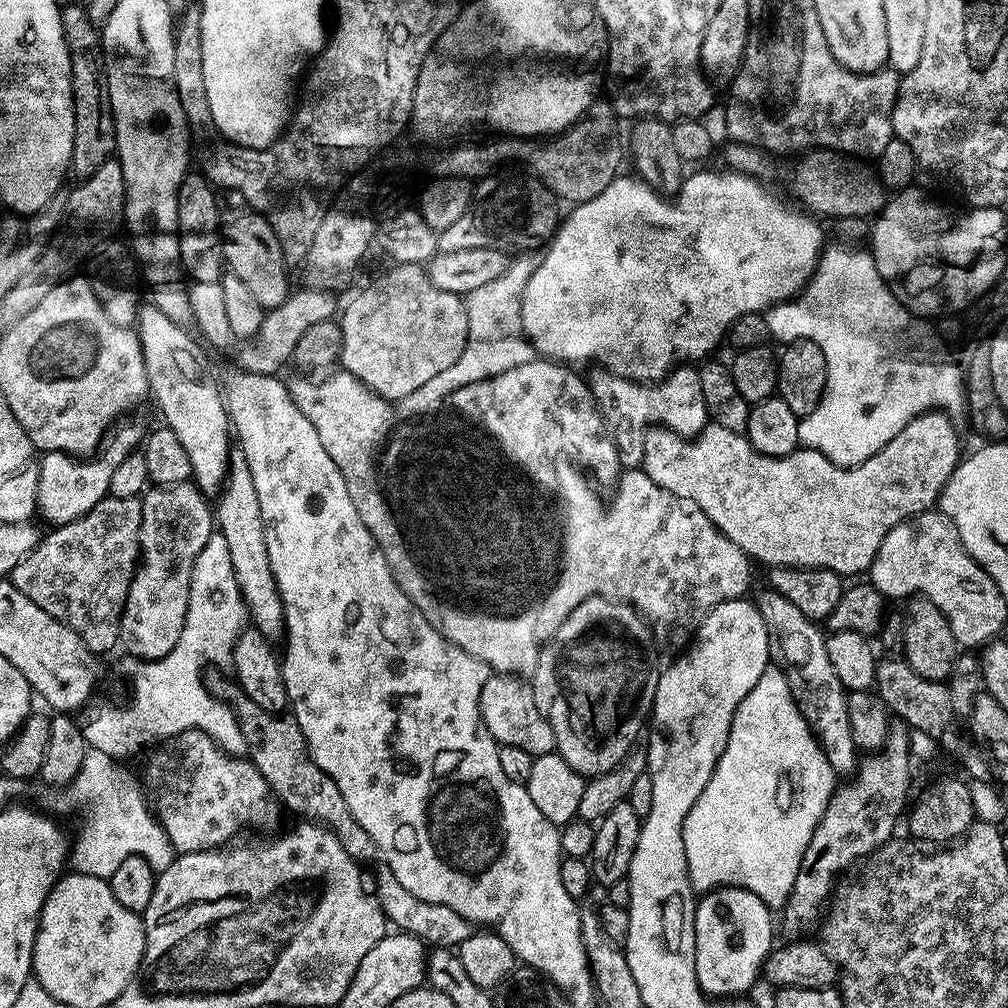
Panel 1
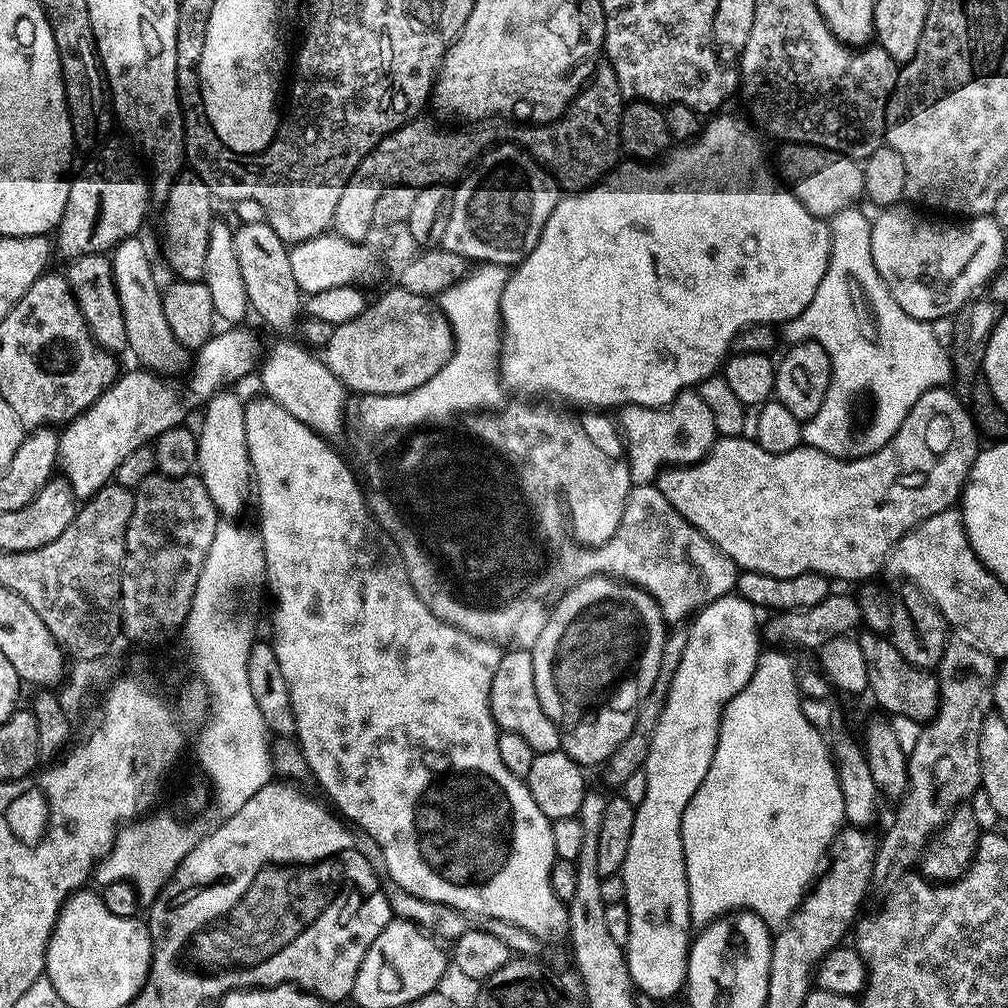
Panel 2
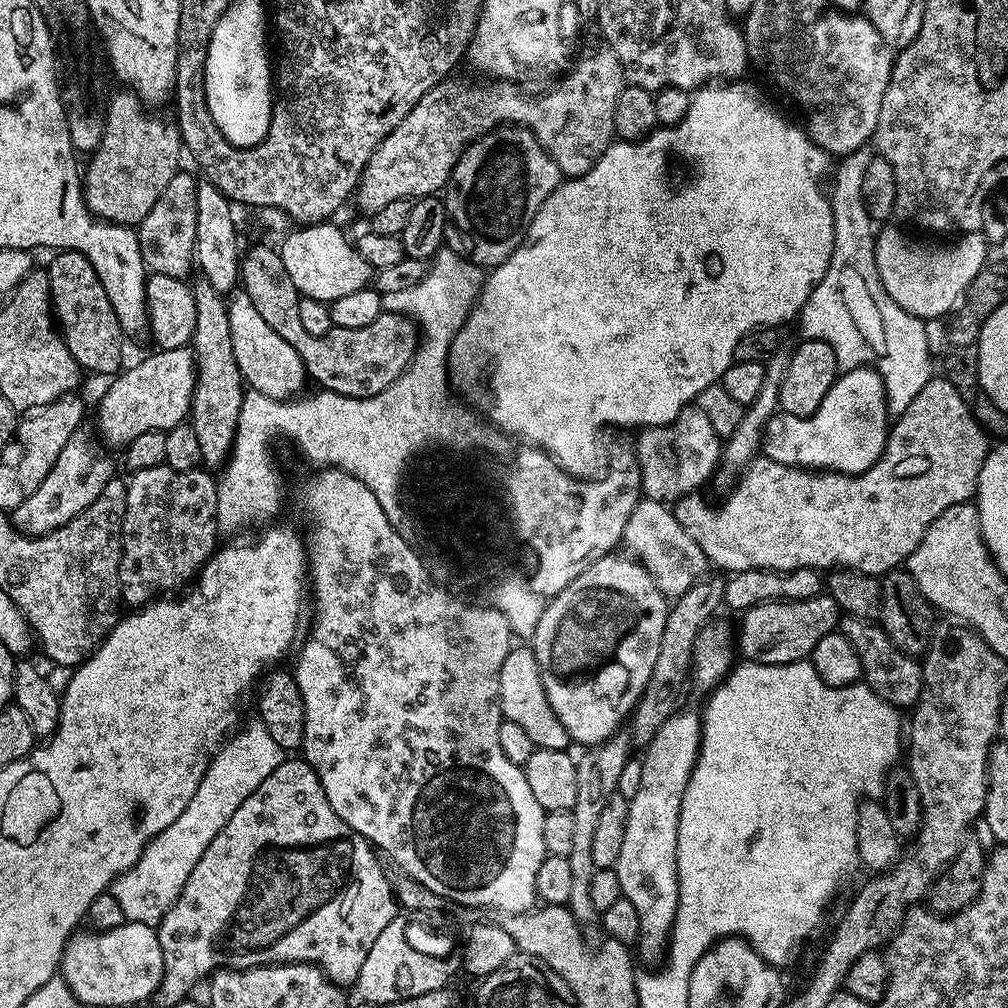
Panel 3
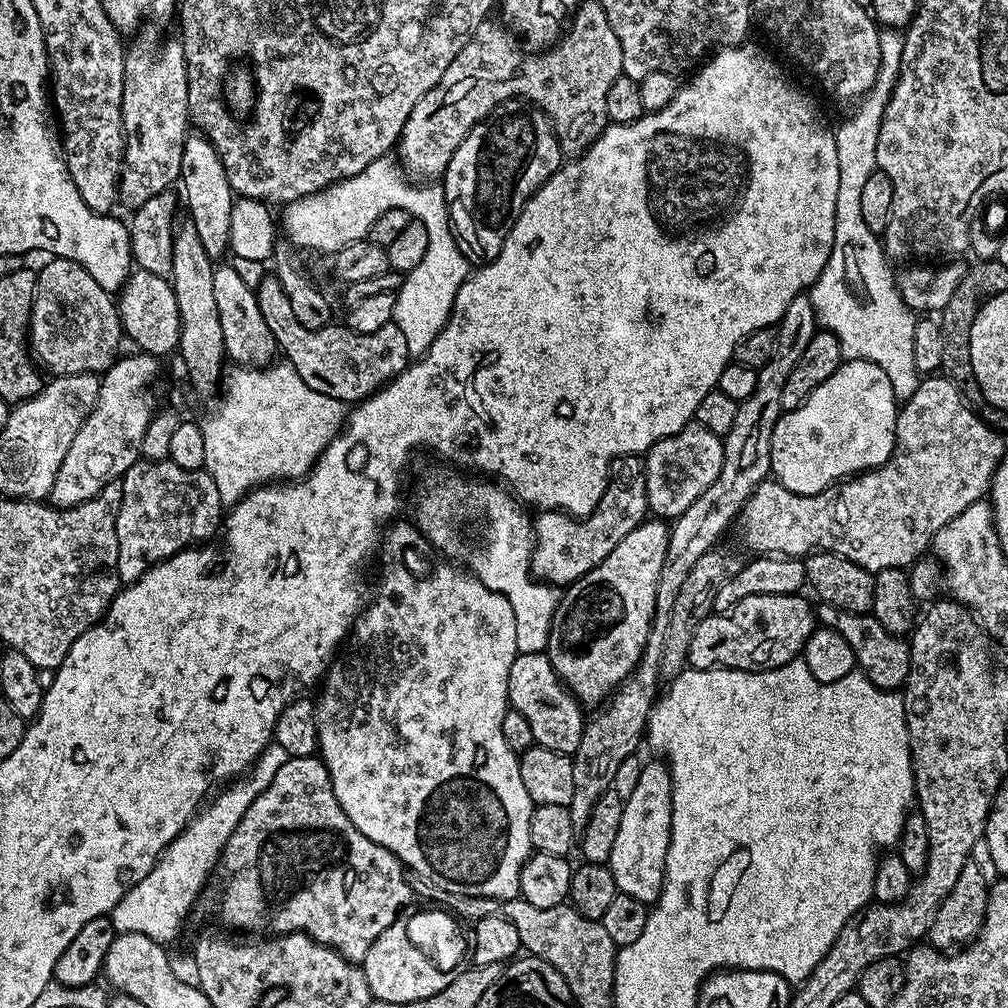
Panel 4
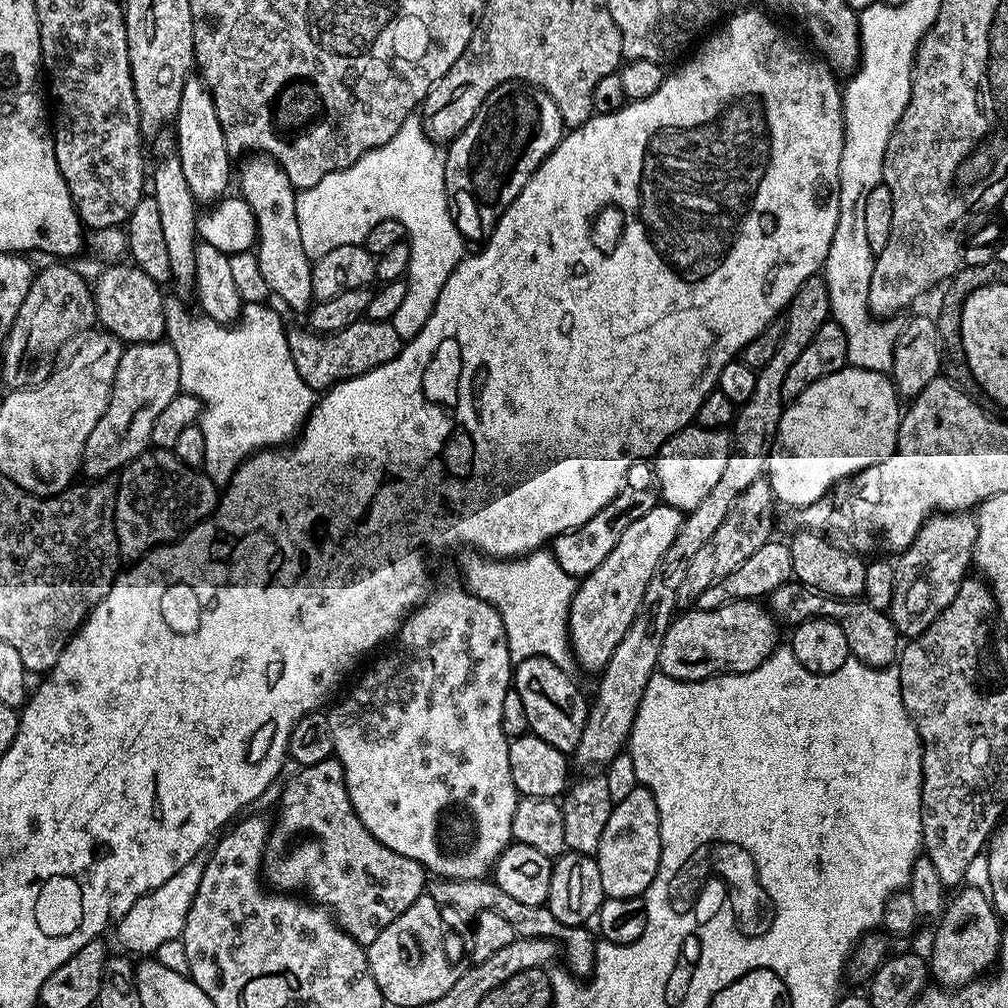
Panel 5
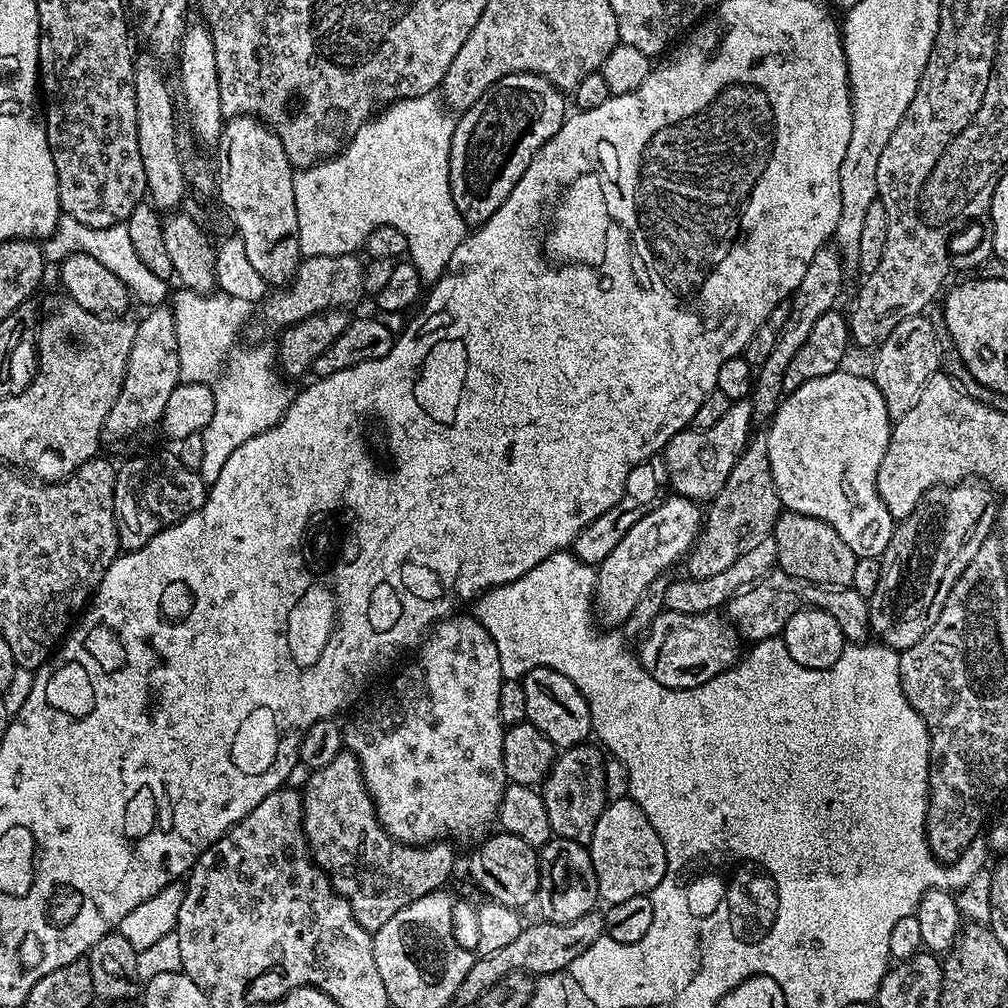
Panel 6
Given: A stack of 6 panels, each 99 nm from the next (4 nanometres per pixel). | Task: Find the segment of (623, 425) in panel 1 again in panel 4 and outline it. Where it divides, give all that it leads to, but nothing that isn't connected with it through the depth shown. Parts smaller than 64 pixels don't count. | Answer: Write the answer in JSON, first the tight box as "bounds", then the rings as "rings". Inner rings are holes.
{"bounds":[643,424,724,522],"rings":[[[687,424],[678,434],[662,438],[643,457],[643,482],[648,495],[648,510],[653,517],[671,522],[686,511],[718,478],[722,470],[724,442],[700,424]]]}

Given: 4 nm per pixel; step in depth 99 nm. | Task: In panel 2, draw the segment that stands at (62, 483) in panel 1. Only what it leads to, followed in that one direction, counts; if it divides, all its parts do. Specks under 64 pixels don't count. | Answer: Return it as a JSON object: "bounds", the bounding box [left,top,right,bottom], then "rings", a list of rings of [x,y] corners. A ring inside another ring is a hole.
{"bounds":[58,370,185,498],"rings":[[[147,370],[128,372],[117,375],[116,381],[102,393],[85,412],[80,413],[73,420],[69,420],[66,427],[59,433],[58,468],[63,479],[72,487],[72,493],[78,498],[93,496],[99,488],[104,487],[115,477],[118,465],[134,450],[151,445],[162,430],[179,428],[185,423],[184,400],[180,392],[171,384],[171,379]]]}

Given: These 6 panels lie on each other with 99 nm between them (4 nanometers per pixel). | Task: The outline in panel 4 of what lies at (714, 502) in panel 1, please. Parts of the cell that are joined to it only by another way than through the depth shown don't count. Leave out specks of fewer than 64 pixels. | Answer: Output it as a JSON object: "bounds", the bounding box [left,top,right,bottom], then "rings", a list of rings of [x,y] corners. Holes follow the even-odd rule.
{"bounds":[738,374,1006,574],"rings":[[[940,374],[929,375],[927,378],[921,379],[920,385],[914,390],[914,394],[910,399],[903,401],[902,407],[899,409],[896,418],[896,445],[892,451],[892,457],[885,464],[859,473],[845,479],[843,482],[833,483],[831,488],[826,488],[818,494],[810,494],[809,496],[806,494],[794,494],[790,490],[786,490],[786,486],[782,486],[779,480],[775,478],[766,479],[756,487],[754,494],[750,494],[750,498],[745,502],[743,510],[740,511],[738,517],[740,536],[744,539],[745,546],[752,551],[752,554],[779,554],[781,556],[804,558],[819,550],[822,552],[837,552],[840,556],[850,558],[850,562],[862,566],[873,574],[887,568],[907,569],[929,551],[932,538],[938,534],[938,530],[942,530],[942,526],[946,526],[946,522],[958,518],[958,514],[962,514],[962,510],[966,510],[966,506],[985,499],[986,493],[992,487],[992,476],[996,472],[996,465],[1005,459],[1006,456],[1004,440],[1005,437],[1000,432],[987,426],[981,420],[981,417],[965,403],[961,392],[951,381]]]}

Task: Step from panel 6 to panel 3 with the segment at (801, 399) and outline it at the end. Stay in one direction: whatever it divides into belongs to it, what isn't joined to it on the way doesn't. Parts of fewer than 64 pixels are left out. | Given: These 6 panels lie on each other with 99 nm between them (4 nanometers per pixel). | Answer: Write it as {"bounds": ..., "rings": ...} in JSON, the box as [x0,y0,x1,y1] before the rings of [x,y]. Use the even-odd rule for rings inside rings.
{"bounds":[762,366,890,476],"rings":[[[871,366],[850,368],[837,376],[834,386],[830,386],[830,394],[822,398],[822,406],[818,406],[812,416],[795,416],[777,410],[764,427],[762,452],[774,462],[782,462],[786,466],[845,472],[848,476],[857,476],[859,472],[870,470],[870,466],[880,460],[884,453],[884,443],[888,440],[889,427],[890,413],[882,378]]]}

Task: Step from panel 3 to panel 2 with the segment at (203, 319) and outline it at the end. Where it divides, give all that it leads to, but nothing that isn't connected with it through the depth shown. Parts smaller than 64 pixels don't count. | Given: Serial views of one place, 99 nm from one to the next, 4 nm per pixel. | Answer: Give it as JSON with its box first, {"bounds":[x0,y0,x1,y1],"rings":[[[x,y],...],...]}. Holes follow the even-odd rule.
{"bounds":[195,390,254,518],"rings":[[[221,390],[209,396],[203,405],[204,417],[196,432],[198,454],[195,471],[202,486],[206,486],[206,494],[210,494],[210,502],[214,502],[217,513],[224,518],[239,517],[239,512],[243,510],[244,503],[250,500],[254,488],[246,446],[244,406],[245,401],[239,400],[232,390]]]}

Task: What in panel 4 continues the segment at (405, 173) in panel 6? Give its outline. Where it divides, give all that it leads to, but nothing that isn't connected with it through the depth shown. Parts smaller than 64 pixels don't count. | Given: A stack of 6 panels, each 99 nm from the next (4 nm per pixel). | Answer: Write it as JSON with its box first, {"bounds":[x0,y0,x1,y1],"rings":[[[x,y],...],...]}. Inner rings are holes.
{"bounds":[282,158,470,358],"rings":[[[388,158],[375,160],[358,175],[338,180],[322,192],[287,201],[283,205],[282,232],[288,235],[287,239],[293,245],[297,240],[316,240],[313,253],[332,254],[338,246],[365,239],[373,219],[391,208],[406,210],[409,217],[420,220],[422,226],[426,226],[426,234],[430,236],[430,246],[426,246],[422,262],[418,262],[418,266],[414,266],[414,270],[403,277],[392,315],[392,323],[398,326],[398,330],[402,330],[402,334],[406,334],[411,355],[419,358],[446,326],[454,298],[464,281],[469,279],[470,262],[462,250],[458,250],[452,223],[448,221],[448,203],[443,187],[436,182],[413,182],[401,175],[397,165],[392,165],[390,161]]]}

